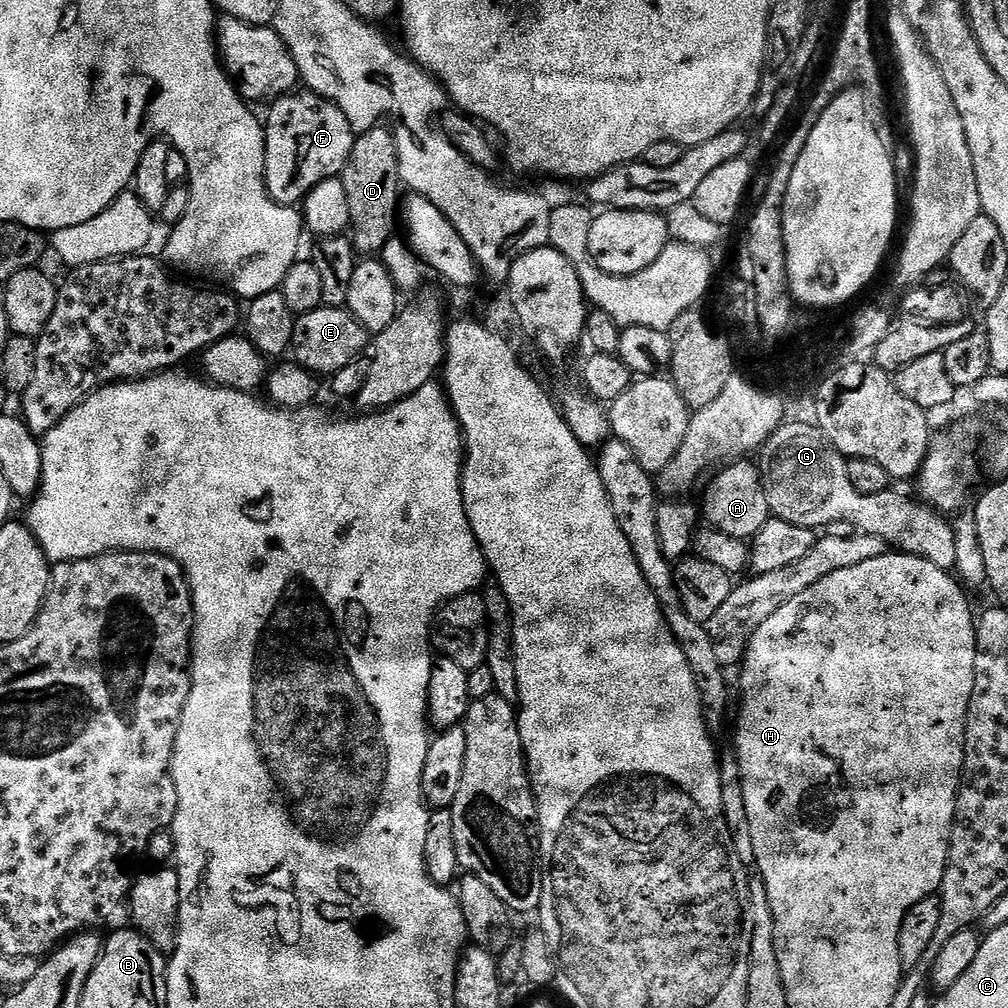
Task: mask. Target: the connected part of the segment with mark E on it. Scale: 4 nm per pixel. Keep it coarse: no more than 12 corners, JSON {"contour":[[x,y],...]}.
{"contour":[[347,307],[296,316],[290,352],[320,378],[361,359],[370,334]]}

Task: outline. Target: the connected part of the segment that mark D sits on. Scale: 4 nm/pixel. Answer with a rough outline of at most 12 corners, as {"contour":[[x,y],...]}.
{"contour":[[359,133],[340,175],[350,239],[375,255],[400,206],[397,144]]}

